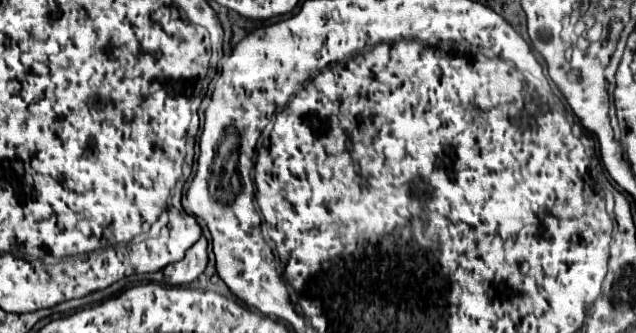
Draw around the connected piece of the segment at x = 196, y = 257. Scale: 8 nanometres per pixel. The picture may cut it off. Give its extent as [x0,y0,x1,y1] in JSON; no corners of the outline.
[160,237,208,285]

